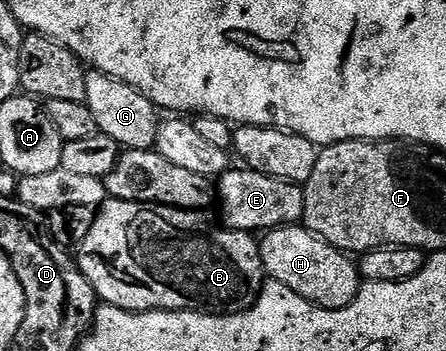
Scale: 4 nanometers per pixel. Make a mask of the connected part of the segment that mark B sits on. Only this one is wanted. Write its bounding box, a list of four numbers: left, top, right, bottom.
[76,198,267,315]

